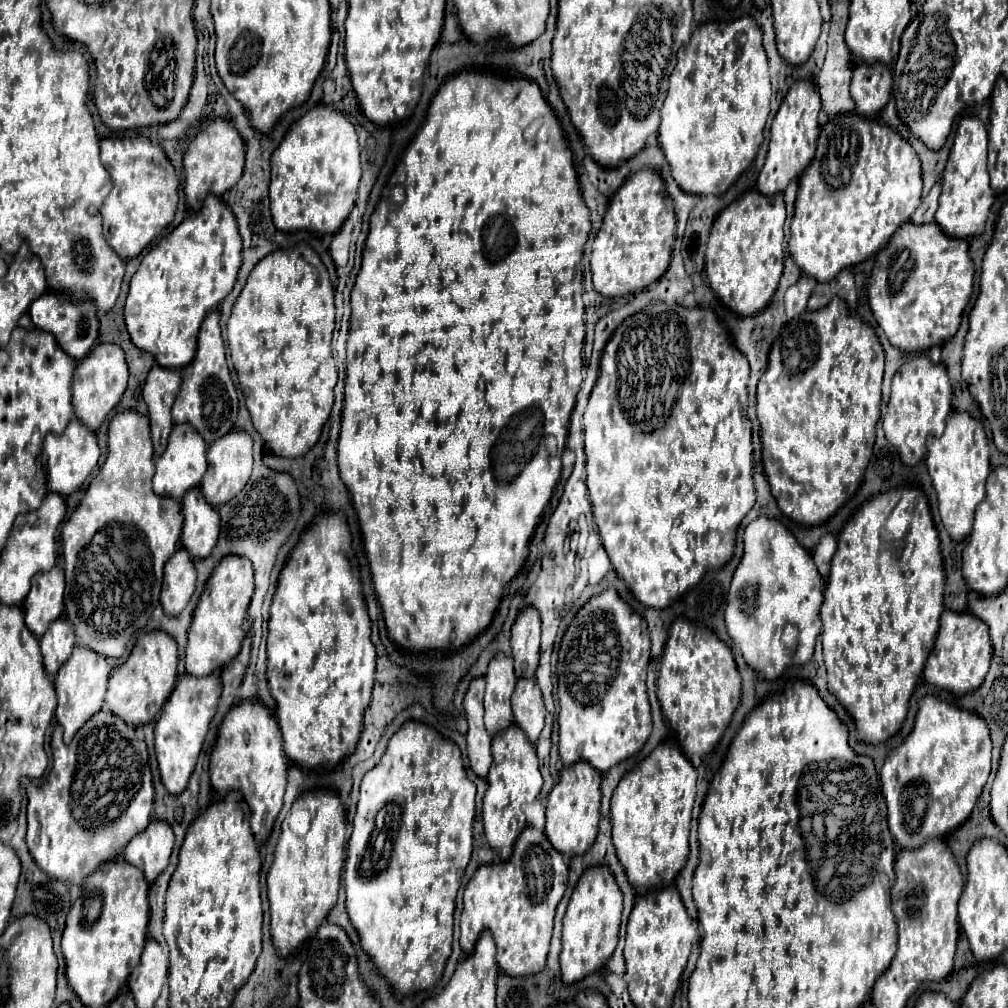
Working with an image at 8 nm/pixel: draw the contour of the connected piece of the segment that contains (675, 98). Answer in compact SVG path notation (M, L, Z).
M748 16L730 24L708 22L702 24L680 56L668 86L668 96L662 106L662 122L658 130L658 144L670 164L670 172L678 186L688 194L722 196L738 176L754 162L764 140L764 126L770 112L770 74L768 58L762 48L762 32Z

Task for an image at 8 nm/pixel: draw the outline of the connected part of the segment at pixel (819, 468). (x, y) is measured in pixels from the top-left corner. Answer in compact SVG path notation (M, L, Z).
M840 300L830 302L826 308L818 312L804 312L796 320L790 320L780 336L776 338L776 344L772 346L768 368L764 376L760 378L758 384L758 404L756 404L756 414L760 420L760 438L762 438L762 462L764 462L764 474L770 484L772 496L778 502L778 508L796 520L798 524L812 528L836 514L838 508L843 508L848 503L854 504L854 495L863 480L864 472L872 458L874 440L876 440L876 420L880 418L880 388L882 388L882 372L884 372L884 350L874 334L874 330L854 312L848 310L848 306Z

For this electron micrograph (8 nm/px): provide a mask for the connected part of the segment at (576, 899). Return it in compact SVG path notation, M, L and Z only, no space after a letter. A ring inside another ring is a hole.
M590 868L576 884L566 916L564 916L564 930L562 930L562 952L560 952L560 966L562 966L562 982L574 984L586 978L588 974L600 970L612 956L618 944L620 932L620 916L622 916L622 892L612 880L608 868Z

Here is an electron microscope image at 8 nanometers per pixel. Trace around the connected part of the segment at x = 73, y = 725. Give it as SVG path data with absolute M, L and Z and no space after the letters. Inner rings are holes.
M80 646L74 648L68 664L64 664L64 668L60 668L60 672L56 674L54 684L56 684L58 704L56 704L56 712L54 714L56 714L58 724L62 724L62 728L64 728L64 742L66 744L70 744L72 738L76 736L76 732L96 712L102 710L110 674L112 674L112 666L106 662L104 656L100 656L98 652L92 652L90 648L80 648Z

